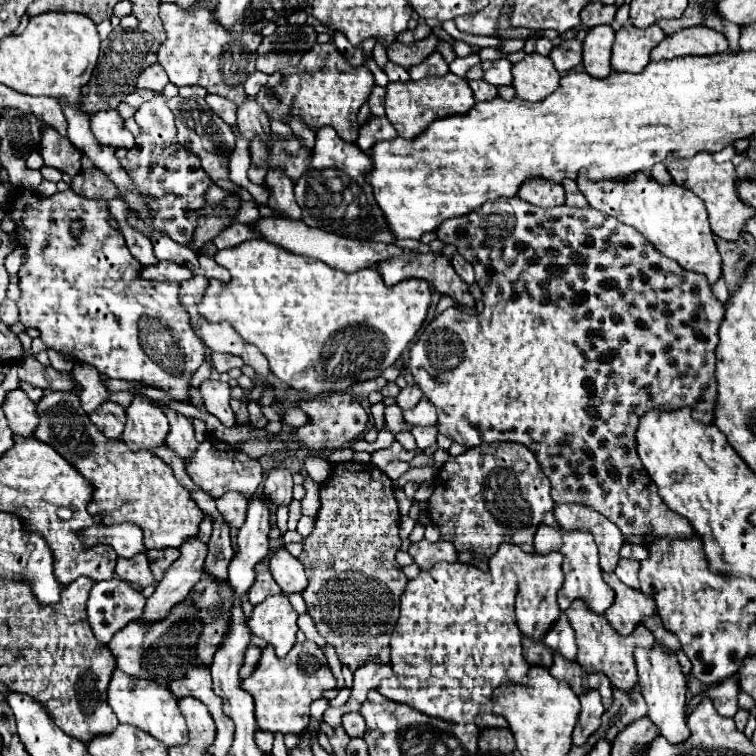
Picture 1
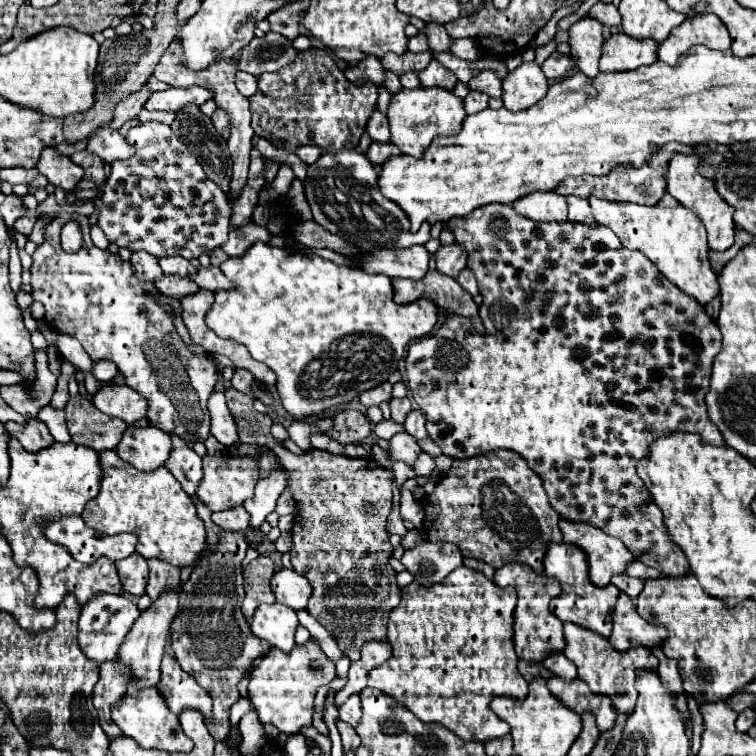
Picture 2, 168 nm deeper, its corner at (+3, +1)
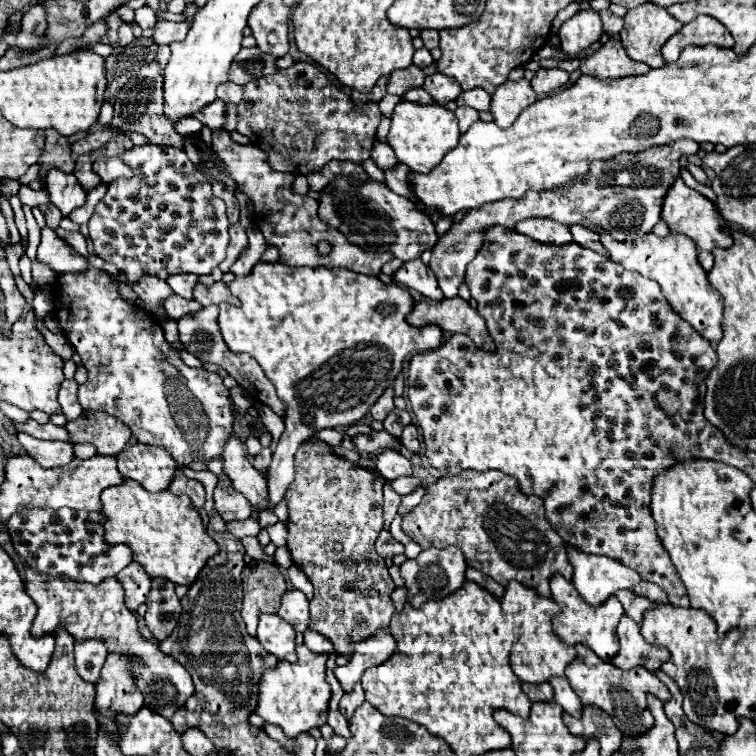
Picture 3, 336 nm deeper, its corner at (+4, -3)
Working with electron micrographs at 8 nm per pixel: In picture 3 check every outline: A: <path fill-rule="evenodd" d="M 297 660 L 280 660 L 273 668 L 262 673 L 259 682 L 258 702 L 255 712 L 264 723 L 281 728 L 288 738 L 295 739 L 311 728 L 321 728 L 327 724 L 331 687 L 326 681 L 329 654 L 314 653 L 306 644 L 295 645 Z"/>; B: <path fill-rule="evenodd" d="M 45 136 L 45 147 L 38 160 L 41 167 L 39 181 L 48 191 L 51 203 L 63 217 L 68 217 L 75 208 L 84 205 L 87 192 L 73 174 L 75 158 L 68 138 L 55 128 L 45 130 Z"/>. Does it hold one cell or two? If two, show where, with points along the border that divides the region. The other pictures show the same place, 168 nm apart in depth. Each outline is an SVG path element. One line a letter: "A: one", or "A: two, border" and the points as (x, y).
A: one
B: two, border (72, 173), (61, 171), (55, 166), (52, 167), (45, 174), (43, 185)

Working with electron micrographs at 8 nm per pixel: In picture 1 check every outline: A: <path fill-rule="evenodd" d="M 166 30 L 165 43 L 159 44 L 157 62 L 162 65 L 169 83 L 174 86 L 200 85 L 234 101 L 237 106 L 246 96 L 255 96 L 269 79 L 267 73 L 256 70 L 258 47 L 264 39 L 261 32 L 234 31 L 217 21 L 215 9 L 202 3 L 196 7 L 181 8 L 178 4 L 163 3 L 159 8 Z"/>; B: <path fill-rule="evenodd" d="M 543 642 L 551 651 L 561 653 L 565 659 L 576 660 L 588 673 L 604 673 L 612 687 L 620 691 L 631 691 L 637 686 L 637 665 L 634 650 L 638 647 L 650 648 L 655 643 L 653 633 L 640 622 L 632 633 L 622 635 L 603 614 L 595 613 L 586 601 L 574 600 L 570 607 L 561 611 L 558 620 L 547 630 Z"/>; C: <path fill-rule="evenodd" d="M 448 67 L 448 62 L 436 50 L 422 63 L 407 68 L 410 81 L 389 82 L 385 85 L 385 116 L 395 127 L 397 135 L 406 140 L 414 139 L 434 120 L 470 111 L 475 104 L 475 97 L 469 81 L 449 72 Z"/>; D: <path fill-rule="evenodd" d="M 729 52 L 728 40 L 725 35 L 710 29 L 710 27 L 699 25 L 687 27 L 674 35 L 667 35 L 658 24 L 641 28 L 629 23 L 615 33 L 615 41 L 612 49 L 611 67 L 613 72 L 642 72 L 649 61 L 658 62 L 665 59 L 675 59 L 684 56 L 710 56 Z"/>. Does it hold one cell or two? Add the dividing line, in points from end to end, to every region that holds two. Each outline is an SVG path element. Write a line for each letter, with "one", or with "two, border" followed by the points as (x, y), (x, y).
A: two, border (256, 70), (244, 82), (243, 89), (246, 95)
B: two, border (566, 612), (567, 621), (573, 629), (576, 659)
C: two, border (448, 72), (429, 75), (411, 80)
D: two, border (666, 36), (649, 53), (650, 60)

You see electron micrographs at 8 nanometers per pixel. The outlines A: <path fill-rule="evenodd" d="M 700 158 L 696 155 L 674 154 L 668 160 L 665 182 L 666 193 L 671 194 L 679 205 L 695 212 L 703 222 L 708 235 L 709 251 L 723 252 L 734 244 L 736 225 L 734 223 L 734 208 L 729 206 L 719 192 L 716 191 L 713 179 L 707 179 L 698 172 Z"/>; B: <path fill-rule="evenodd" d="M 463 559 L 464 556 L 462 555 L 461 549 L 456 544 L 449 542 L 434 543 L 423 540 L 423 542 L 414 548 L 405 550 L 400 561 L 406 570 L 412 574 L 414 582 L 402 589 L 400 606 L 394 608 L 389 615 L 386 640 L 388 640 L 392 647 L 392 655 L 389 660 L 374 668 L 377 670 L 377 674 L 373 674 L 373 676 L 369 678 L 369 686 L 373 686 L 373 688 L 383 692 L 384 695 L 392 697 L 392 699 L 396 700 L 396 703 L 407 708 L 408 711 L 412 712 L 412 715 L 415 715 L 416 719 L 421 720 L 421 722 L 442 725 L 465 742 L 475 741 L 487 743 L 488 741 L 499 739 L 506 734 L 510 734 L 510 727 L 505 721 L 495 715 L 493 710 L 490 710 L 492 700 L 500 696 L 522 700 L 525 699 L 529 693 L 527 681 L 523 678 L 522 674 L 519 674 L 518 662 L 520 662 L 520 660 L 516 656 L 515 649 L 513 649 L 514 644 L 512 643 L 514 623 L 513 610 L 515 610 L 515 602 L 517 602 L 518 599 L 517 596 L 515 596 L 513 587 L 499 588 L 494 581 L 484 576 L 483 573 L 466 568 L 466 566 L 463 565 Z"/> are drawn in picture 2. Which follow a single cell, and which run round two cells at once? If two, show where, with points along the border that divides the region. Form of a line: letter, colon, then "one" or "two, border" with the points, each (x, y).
A: one
B: two, border (462, 565), (455, 568), (439, 583), (421, 586), (414, 582)

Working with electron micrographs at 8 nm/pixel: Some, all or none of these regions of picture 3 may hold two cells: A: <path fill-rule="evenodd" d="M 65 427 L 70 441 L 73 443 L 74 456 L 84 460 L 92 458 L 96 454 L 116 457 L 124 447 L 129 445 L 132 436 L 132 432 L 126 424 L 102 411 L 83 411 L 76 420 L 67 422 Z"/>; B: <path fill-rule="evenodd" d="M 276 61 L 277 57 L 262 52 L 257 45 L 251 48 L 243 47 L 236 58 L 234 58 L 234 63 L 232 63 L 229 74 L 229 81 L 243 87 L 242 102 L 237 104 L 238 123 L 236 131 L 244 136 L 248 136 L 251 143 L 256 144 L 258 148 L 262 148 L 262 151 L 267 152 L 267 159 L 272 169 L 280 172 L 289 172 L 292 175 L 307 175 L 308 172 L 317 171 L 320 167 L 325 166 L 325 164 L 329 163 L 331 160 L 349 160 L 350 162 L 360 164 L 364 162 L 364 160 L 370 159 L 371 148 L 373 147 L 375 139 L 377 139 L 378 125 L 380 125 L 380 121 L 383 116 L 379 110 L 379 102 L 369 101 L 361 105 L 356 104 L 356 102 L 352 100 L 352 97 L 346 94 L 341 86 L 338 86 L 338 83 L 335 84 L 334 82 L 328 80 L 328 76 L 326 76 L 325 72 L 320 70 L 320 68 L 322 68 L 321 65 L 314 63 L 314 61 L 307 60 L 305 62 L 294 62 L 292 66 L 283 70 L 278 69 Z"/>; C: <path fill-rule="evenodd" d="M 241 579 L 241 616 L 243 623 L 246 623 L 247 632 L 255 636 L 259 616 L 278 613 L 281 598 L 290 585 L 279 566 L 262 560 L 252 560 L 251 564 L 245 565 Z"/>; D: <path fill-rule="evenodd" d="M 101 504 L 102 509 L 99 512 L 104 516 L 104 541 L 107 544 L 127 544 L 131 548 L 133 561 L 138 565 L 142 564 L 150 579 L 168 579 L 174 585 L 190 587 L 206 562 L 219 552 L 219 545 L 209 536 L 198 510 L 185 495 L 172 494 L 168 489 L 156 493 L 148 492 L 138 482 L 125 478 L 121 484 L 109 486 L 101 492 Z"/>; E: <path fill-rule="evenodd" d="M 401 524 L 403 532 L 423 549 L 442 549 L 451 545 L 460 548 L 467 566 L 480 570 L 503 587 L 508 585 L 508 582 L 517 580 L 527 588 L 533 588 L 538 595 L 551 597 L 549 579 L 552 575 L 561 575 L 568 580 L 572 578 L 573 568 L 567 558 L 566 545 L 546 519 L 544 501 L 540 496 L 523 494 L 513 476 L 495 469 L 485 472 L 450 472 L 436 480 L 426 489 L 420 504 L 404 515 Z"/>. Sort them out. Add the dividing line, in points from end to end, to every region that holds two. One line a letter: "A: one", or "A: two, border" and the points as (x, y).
A: two, border (73, 443), (87, 441), (98, 453)
B: two, border (278, 70), (252, 79), (243, 87)
C: one
D: one
E: one

